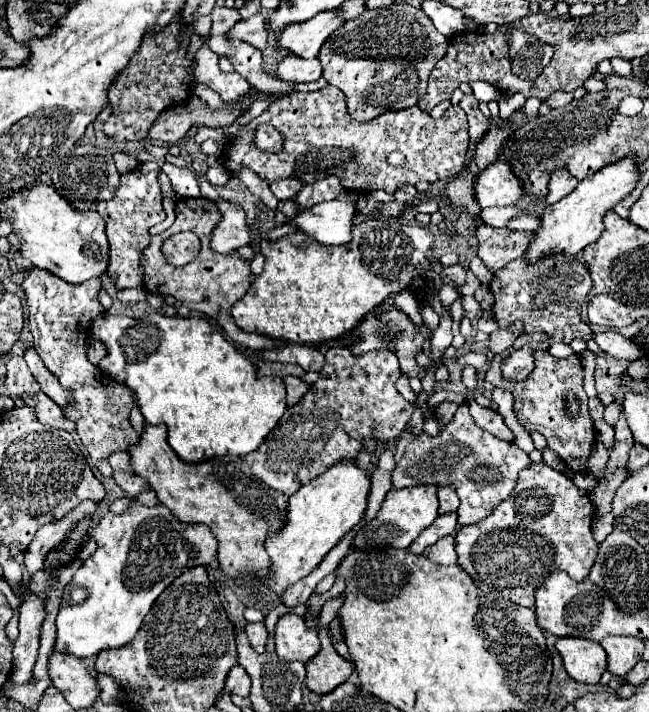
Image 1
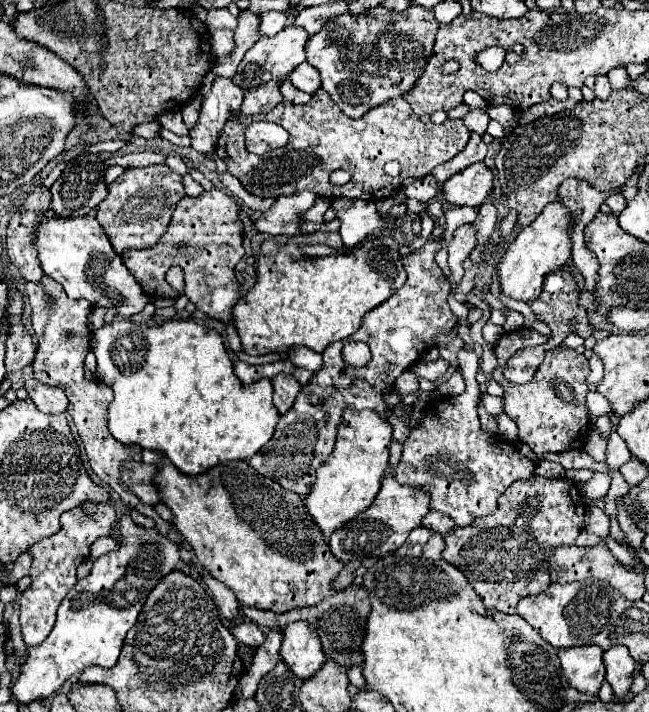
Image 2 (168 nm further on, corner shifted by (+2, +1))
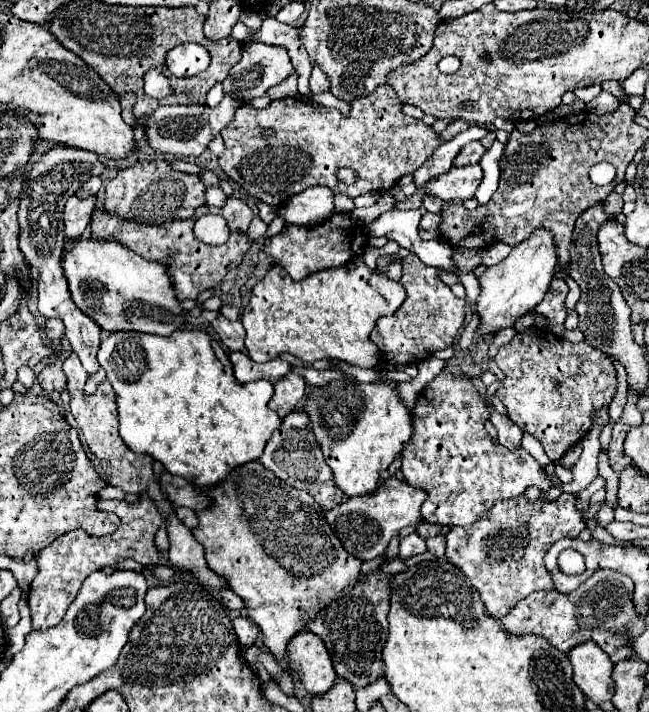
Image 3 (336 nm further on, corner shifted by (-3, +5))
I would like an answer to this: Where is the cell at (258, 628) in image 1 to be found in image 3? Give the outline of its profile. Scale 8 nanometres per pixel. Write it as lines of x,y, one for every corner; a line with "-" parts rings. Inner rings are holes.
238,617
238,619
232,621
232,625
234,625
234,631
236,631
236,635
238,635
238,639
240,639
242,645
256,643
260,629
258,629
258,625
256,625
252,619
248,619
248,617

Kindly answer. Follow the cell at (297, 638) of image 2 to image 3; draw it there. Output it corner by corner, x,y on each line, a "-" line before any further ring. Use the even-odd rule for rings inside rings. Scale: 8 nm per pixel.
300,631
288,643
288,659
294,679
304,685
310,695
322,695
336,681
336,671
330,663
330,655
312,631

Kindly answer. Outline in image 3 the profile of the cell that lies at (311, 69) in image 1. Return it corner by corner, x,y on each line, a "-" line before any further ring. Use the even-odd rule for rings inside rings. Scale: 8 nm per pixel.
312,67
312,75
310,75
310,91
316,95
316,93
324,93
328,91
330,83
328,83
328,77
322,73
320,67

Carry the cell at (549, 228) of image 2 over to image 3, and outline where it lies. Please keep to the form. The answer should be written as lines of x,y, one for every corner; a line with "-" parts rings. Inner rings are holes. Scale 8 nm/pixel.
538,227
526,241
512,247
510,255
502,259
498,265
488,267
480,277
480,297
478,297
478,315
482,327
478,329
480,337
488,337
488,333
496,333
502,327
512,327
514,321
528,311
532,311
546,295
550,281
554,277
558,265
554,235
544,227

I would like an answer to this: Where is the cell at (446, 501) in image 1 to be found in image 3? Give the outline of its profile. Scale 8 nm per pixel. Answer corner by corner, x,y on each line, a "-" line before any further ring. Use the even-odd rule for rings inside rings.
422,521
422,523
418,525
418,529
416,529
416,533
422,535
424,539
438,535
440,531
442,531
442,525
440,525
440,523
428,523
428,521

